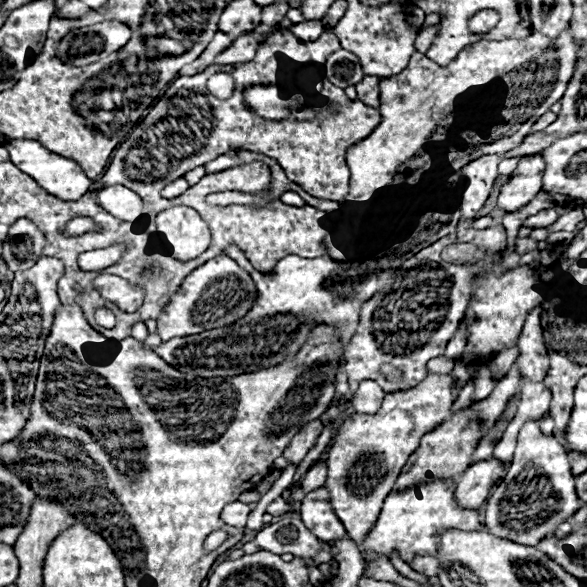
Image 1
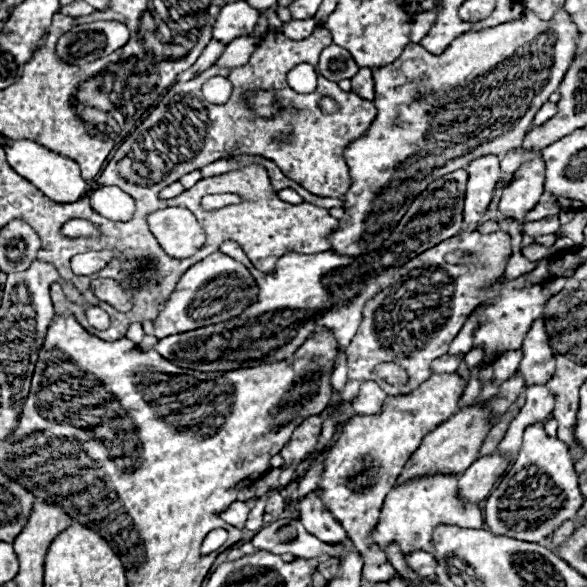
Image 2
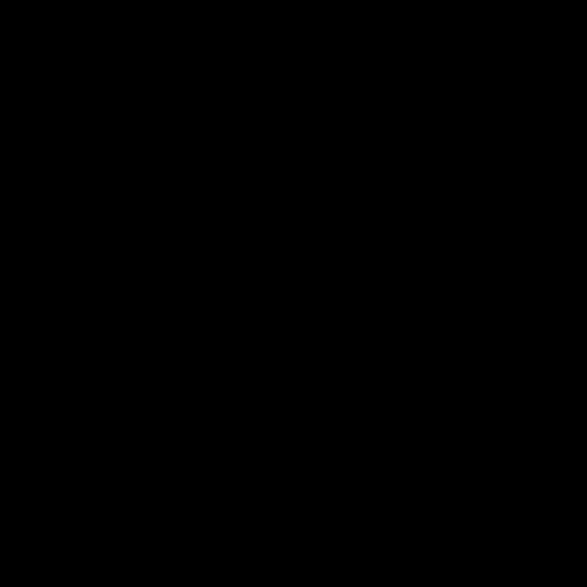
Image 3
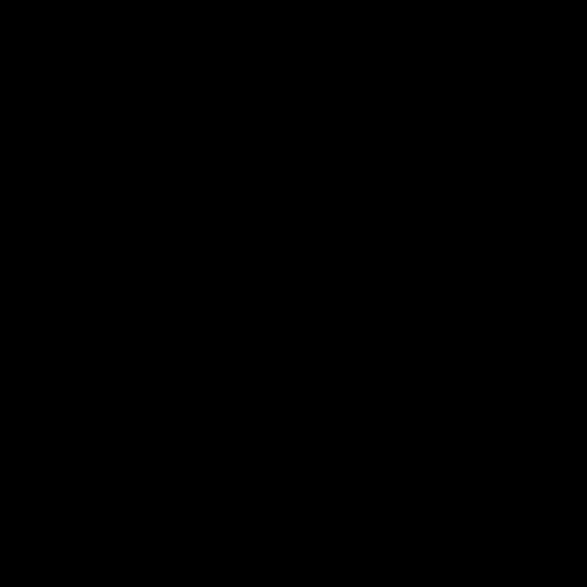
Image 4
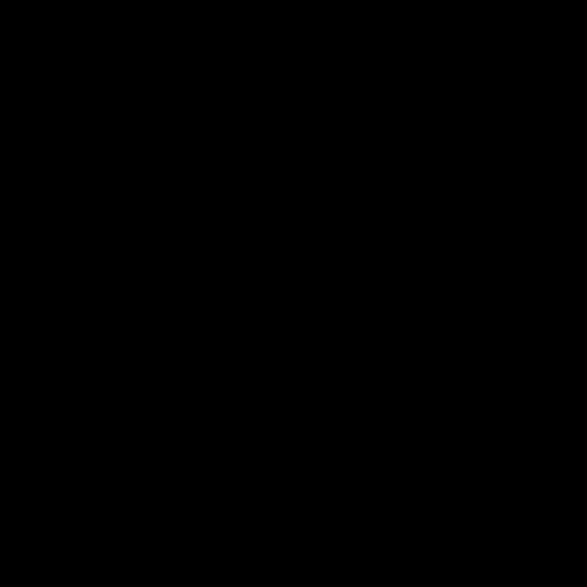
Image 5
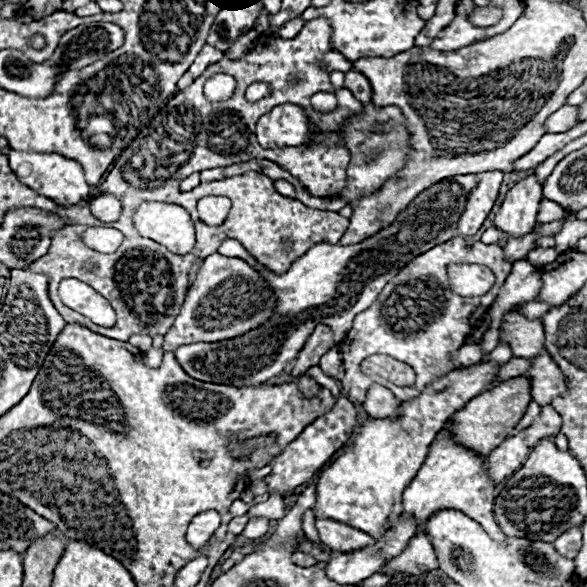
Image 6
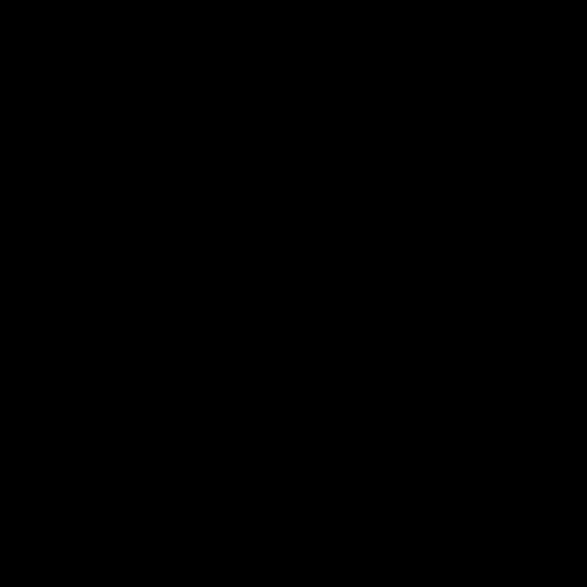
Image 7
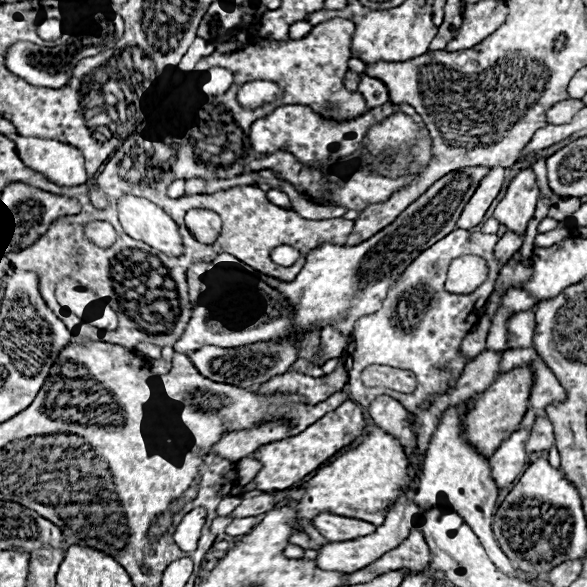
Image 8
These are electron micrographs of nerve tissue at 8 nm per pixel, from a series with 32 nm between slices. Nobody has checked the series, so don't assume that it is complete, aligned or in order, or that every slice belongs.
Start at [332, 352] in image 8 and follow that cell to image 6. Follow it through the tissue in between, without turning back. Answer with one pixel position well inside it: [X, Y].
[320, 342]

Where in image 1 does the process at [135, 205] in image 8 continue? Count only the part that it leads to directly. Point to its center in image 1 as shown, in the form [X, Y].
[184, 233]

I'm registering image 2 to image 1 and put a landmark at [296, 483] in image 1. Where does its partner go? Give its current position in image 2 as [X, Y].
[295, 482]

